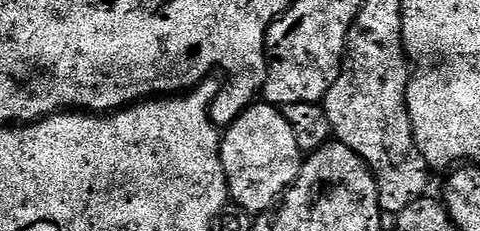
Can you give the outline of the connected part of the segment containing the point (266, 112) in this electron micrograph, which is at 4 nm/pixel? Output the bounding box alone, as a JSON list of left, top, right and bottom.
[221,102,304,212]

